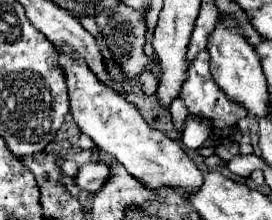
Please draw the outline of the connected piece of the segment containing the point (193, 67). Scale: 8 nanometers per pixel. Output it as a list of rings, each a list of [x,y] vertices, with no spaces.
[[[208,49],[200,51],[194,57],[194,61],[190,63],[188,81],[186,81],[186,85],[184,85],[182,93],[180,93],[180,99],[186,103],[190,115],[198,115],[198,117],[204,117],[204,119],[212,121],[212,137],[214,137],[214,141],[228,139],[230,133],[234,131],[234,127],[238,125],[238,121],[242,117],[246,117],[246,111],[240,105],[228,101],[228,97],[224,97],[224,93],[220,91],[220,87],[214,85],[212,75],[210,75],[210,53],[208,53]]]

